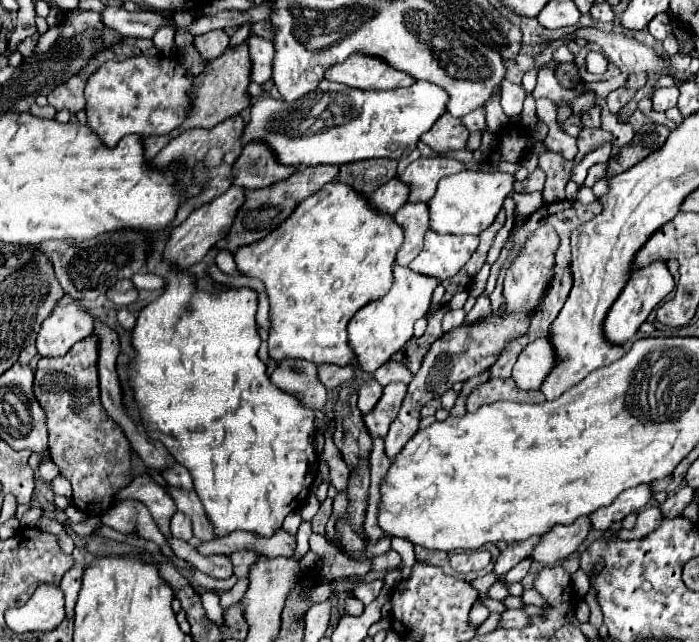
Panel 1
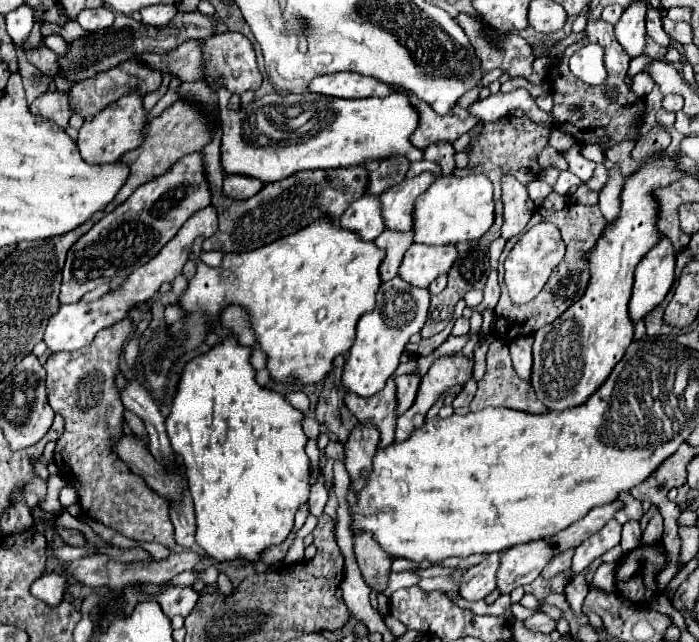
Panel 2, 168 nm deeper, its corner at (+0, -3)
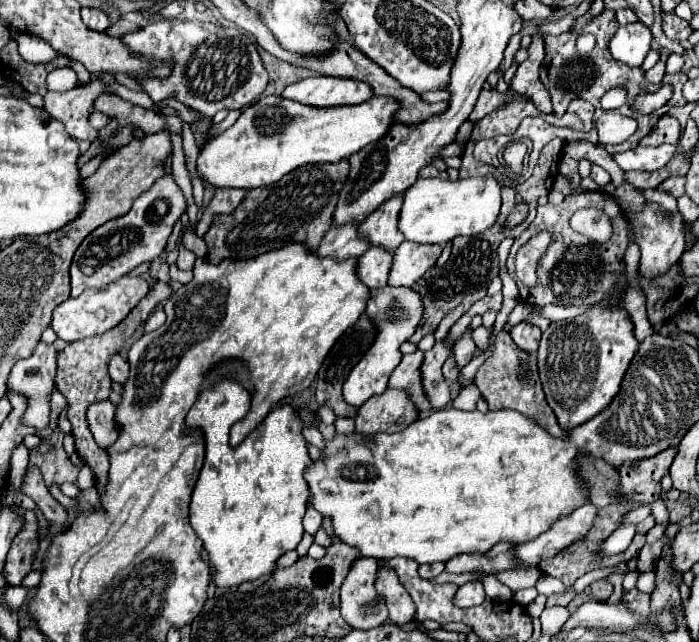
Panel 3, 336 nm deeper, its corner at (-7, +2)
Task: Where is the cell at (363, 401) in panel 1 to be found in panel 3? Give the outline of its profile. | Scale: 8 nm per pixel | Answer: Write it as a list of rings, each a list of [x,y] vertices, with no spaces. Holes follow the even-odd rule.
[[[419,349],[415,353],[403,355],[401,363],[391,373],[389,387],[407,389],[411,393],[413,403],[429,405],[429,409],[431,409],[431,403],[429,403],[429,399],[425,399],[425,391],[421,387],[421,359],[423,359],[423,353]]]

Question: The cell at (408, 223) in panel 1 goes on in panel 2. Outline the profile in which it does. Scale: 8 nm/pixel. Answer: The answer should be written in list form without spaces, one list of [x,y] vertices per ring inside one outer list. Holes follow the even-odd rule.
[[[384,230],[374,242],[378,248],[386,250],[386,258],[380,266],[380,276],[382,276],[382,280],[390,280],[398,274],[398,268],[402,264],[402,256],[406,254],[410,244],[414,242],[414,230],[410,230],[410,232]]]

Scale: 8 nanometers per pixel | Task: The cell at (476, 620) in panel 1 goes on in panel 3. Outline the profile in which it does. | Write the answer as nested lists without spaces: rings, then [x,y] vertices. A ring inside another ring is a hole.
[[[465,583],[457,589],[455,597],[453,597],[453,603],[461,609],[469,609],[469,607],[475,607],[475,605],[481,605],[485,601],[485,591],[483,591],[483,585],[481,583]]]

